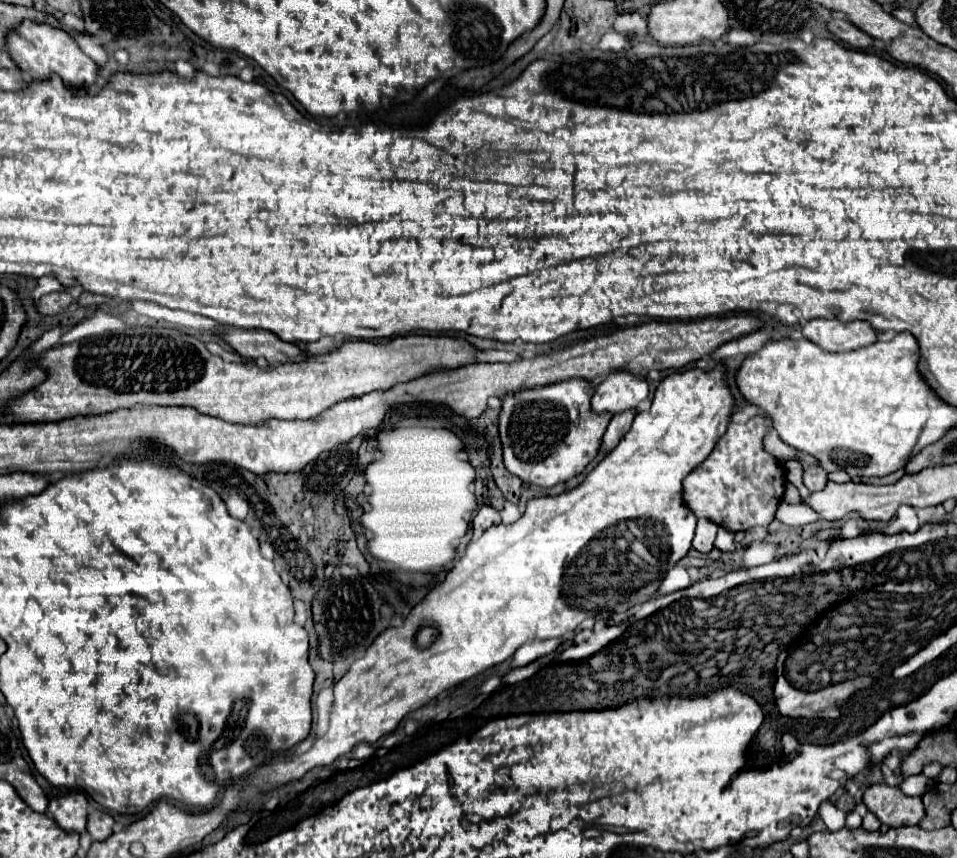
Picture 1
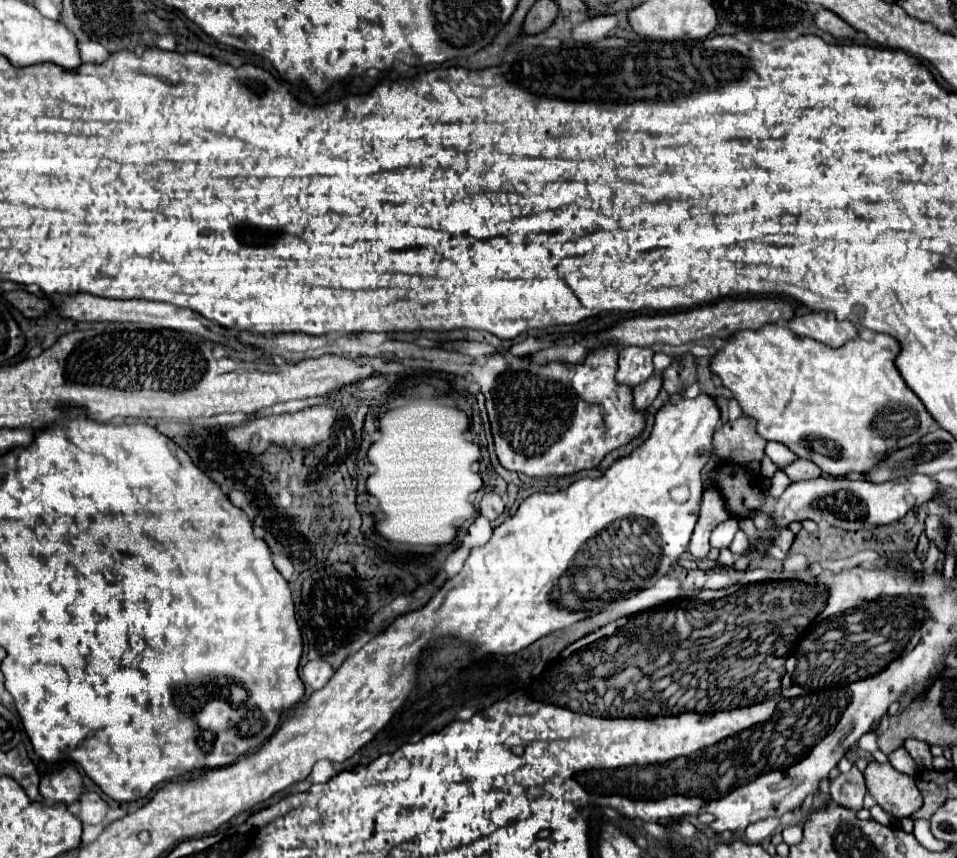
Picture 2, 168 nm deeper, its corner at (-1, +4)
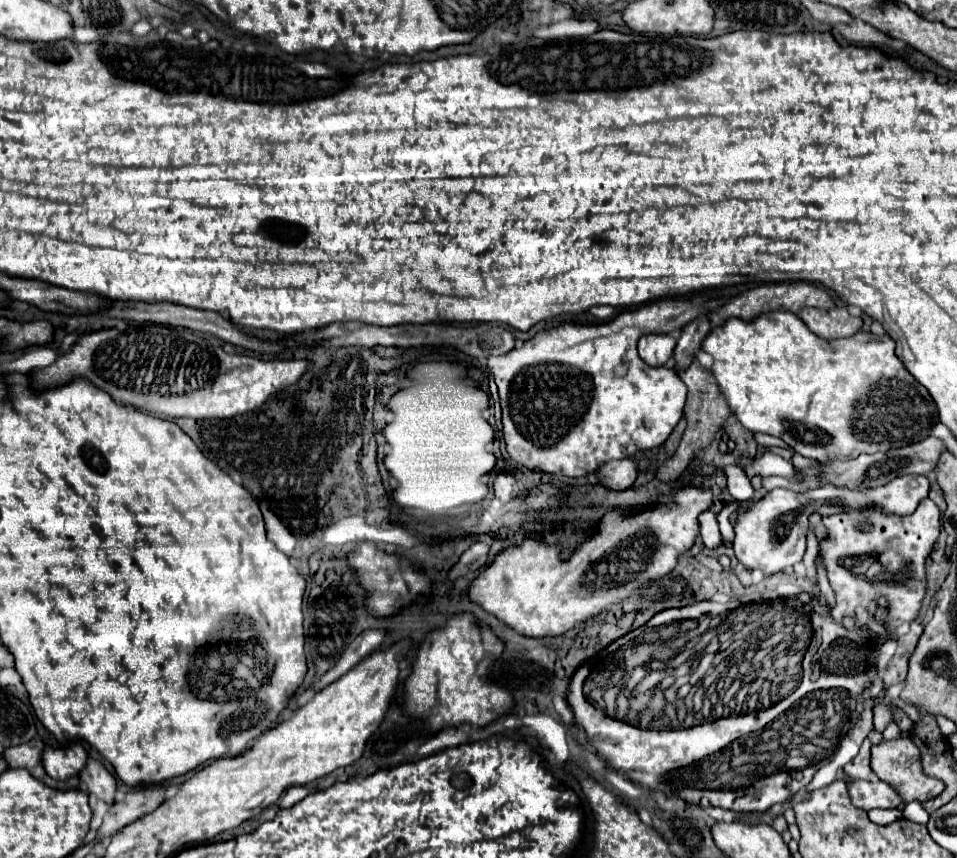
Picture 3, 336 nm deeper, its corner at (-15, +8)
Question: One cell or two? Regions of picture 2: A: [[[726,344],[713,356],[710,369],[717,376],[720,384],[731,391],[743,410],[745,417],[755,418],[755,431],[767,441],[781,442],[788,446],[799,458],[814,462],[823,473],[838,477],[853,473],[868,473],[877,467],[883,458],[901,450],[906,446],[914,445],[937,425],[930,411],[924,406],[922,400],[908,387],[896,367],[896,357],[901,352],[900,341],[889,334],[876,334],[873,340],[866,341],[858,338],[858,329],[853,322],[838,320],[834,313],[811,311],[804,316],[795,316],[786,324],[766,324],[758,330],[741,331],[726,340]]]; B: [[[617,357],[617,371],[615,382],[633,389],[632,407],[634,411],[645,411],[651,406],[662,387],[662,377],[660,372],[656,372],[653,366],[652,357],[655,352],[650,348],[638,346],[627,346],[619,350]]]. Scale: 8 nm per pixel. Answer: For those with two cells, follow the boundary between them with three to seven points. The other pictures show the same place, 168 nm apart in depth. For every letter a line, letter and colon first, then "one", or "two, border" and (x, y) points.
A: two, border (787, 324), (797, 335), (806, 335), (834, 348), (839, 347), (850, 339), (857, 338)
B: two, border (655, 371), (644, 381), (633, 389)

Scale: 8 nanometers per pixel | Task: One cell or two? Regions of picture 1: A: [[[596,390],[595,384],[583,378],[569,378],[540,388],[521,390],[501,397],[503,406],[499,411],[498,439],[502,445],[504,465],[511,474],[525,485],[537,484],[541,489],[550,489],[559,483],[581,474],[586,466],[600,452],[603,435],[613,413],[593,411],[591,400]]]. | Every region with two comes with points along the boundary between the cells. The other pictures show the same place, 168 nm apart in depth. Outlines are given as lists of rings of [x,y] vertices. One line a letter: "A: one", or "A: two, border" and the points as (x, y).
A: one

